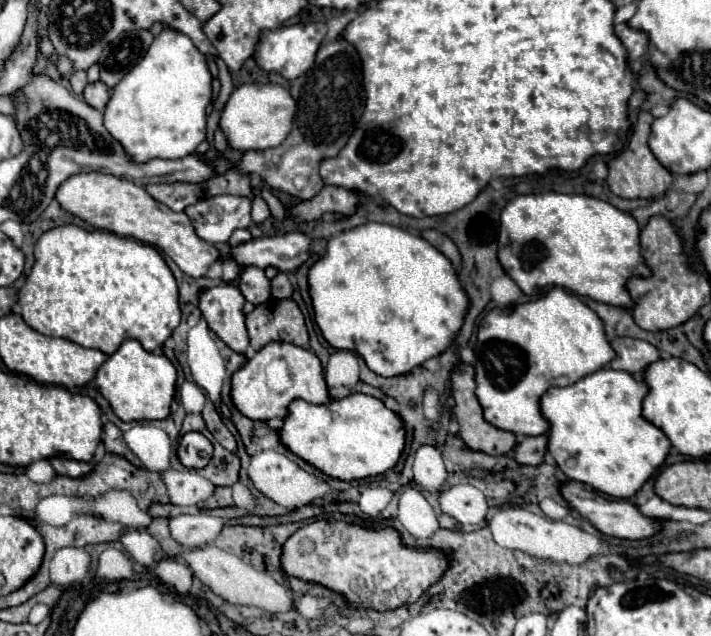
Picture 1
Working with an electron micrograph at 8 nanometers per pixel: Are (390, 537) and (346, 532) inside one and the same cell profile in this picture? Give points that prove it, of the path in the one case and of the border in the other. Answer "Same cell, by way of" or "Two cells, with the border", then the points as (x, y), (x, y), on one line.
Same cell, by way of (368, 537)

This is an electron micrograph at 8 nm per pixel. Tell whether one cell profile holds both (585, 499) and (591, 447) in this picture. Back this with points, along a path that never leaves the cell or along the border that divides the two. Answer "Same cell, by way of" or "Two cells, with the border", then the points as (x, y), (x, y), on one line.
Two cells, with the border (570, 480), (582, 482), (582, 484), (585, 485)

